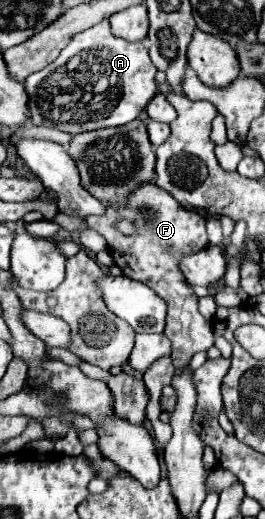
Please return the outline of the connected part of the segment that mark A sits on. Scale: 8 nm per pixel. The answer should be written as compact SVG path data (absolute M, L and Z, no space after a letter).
M101 21L87 31L81 31L71 39L71 43L59 53L59 57L47 65L45 69L33 73L25 81L25 89L29 93L29 117L33 125L53 127L71 135L83 131L95 131L103 127L119 127L139 117L139 113L147 107L147 103L157 93L155 83L155 65L147 55L145 43L129 43L125 39L113 37L109 29L109 21Z

